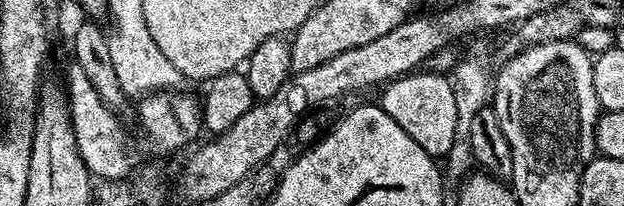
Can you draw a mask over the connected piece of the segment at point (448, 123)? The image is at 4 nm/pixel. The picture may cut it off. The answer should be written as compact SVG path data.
M418 71L391 80L380 100L383 111L405 129L432 158L443 158L453 145L457 125L455 93L451 80L434 73Z

